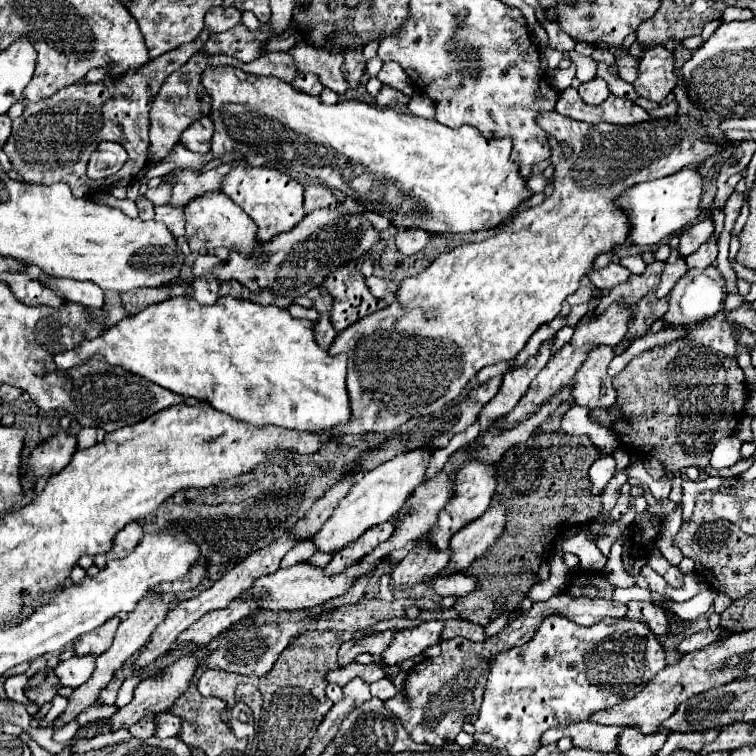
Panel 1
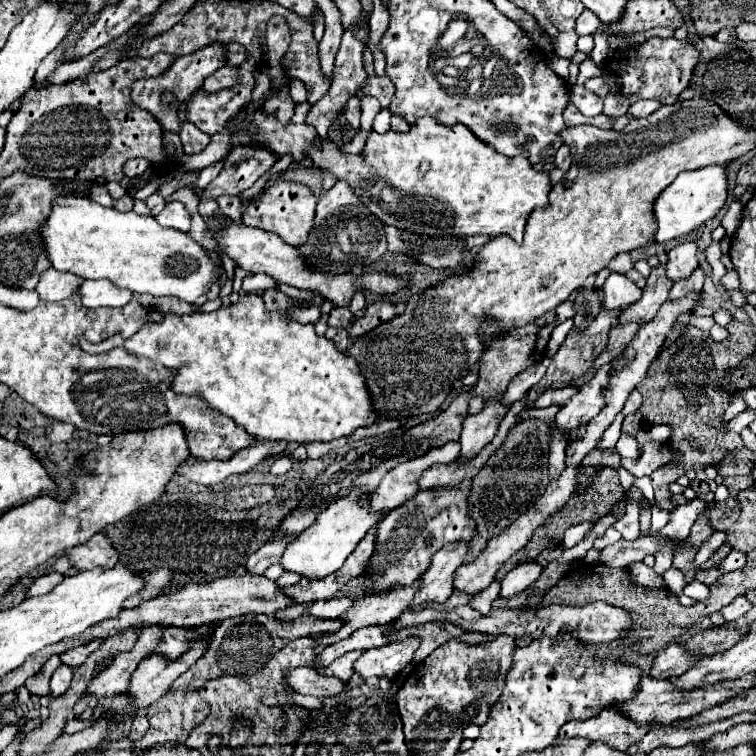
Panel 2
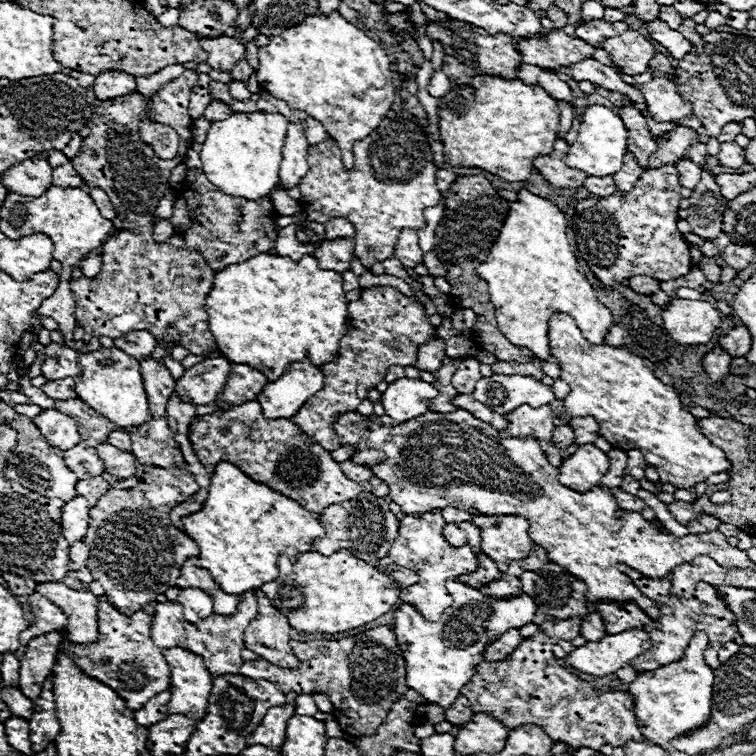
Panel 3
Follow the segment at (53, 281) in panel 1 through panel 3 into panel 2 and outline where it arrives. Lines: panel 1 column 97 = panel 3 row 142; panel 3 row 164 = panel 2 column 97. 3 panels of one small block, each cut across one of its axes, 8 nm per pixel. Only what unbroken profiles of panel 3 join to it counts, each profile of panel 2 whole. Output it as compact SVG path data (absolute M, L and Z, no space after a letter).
M84 280L80 286L82 304L88 308L120 308L132 300L132 292L118 288L110 280Z

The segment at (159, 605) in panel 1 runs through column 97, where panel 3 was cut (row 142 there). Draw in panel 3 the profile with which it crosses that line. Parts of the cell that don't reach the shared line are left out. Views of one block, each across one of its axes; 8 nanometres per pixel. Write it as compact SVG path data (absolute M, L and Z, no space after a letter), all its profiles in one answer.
M680 126L676 130L670 130L668 138L664 142L658 142L658 150L650 158L650 168L660 168L680 162L684 154L690 150L690 146L696 142L700 142L700 138L692 128Z

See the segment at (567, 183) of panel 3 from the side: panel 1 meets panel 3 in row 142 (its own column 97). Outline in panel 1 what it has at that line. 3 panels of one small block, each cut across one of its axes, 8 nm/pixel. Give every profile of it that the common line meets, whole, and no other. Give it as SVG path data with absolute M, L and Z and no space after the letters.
M132 522L132 524L124 526L124 528L116 534L116 540L112 542L112 548L110 548L108 552L104 552L104 554L98 554L98 556L94 558L94 564L96 564L98 568L104 568L106 560L128 556L128 552L132 552L132 550L136 548L136 544L140 542L140 538L142 538L142 528L140 528L140 524Z

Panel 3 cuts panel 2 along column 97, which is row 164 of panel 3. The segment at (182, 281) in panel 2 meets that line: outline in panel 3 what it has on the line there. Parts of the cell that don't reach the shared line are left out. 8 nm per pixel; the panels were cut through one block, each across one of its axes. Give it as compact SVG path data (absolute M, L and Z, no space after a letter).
M234 112L226 120L212 122L200 150L202 170L206 178L222 192L256 200L270 194L278 182L284 136L288 120L282 114L270 112Z

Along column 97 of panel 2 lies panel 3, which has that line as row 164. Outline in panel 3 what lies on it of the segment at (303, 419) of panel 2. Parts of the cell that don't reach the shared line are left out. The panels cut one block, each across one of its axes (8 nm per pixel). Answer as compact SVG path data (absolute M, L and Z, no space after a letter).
M338 10L326 14L314 14L306 16L302 24L296 28L288 28L288 32L270 38L270 44L258 50L260 66L256 70L256 78L264 90L268 90L272 96L284 100L290 108L302 110L314 120L320 120L330 138L334 138L342 150L342 162L344 168L354 166L354 154L352 144L356 140L366 138L374 128L378 128L380 120L390 110L396 88L392 84L392 70L388 54L380 48L378 42L368 38L362 30L346 22Z

